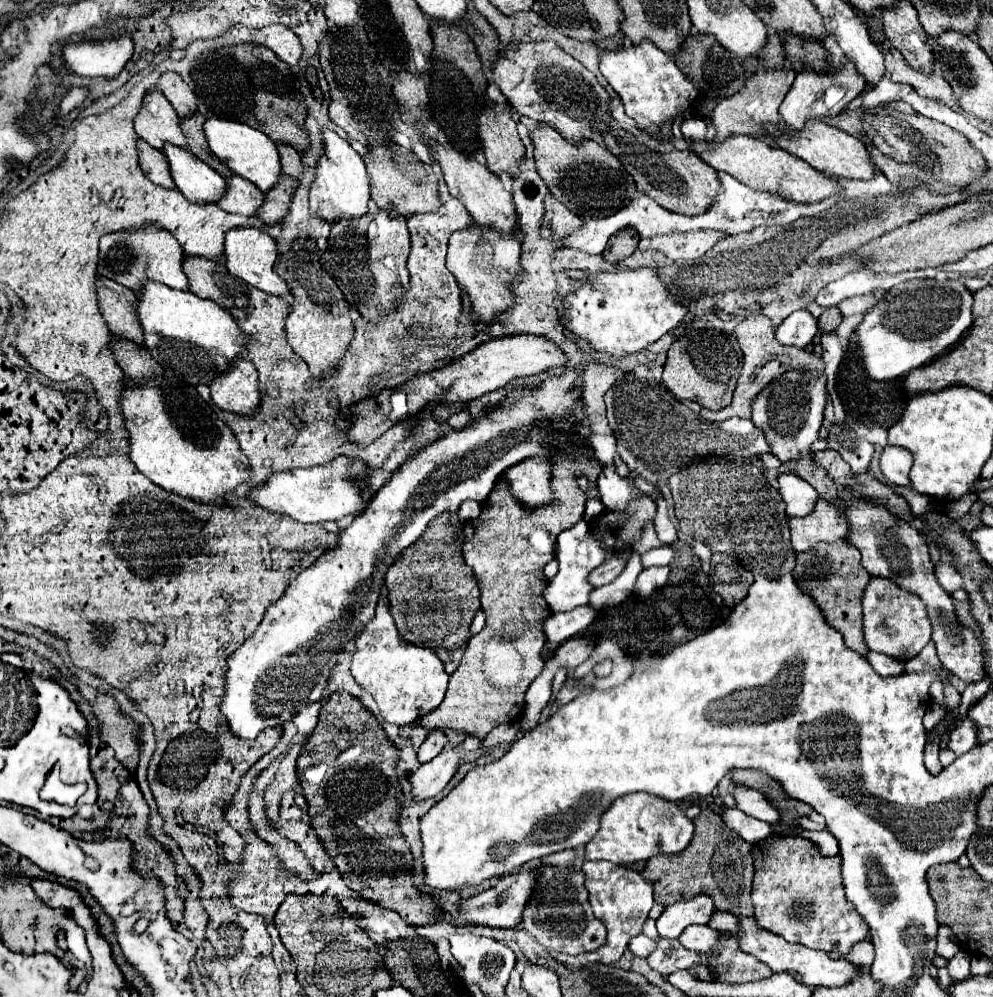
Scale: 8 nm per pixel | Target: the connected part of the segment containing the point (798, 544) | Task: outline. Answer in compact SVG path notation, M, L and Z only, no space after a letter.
M818 499L816 509L802 519L790 519L792 547L794 551L810 551L818 541L836 541L846 537L848 525L838 515L838 505L830 505L824 499Z

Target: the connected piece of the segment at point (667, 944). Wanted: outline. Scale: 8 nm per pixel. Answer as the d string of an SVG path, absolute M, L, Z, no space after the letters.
M658 937L658 949L648 957L648 965L664 975L670 975L678 969L688 969L694 965L704 965L704 959L700 953L692 953L684 949L678 939L664 939Z

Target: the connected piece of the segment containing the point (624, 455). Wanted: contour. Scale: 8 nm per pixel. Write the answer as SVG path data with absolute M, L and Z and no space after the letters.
M636 367L632 371L628 371L604 395L604 401L606 401L610 427L614 429L614 435L618 441L618 457L628 465L630 477L642 477L644 481L648 481L654 487L654 491L648 495L648 497L652 497L652 501L656 501L656 503L660 501L660 491L668 487L668 477L672 477L680 469L686 469L688 459L696 461L702 455L720 455L720 457L732 455L732 459L736 459L736 457L750 459L750 457L756 457L756 455L768 451L768 443L764 439L764 433L758 427L754 427L750 419L732 417L724 423L704 421L692 409L688 409L684 403L674 401L674 397L662 385L648 381L646 375L648 375L648 367Z

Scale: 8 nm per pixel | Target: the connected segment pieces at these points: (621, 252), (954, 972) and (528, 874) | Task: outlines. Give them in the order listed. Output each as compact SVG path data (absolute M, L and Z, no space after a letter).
M624 229L608 241L608 247L604 249L604 259L610 263L620 263L626 257L630 257L636 247L638 247L638 235L634 233L634 229Z
M960 951L958 955L954 955L954 957L948 961L946 969L948 969L948 973L950 973L950 977L952 977L954 981L966 979L966 977L970 975L970 955L964 953L964 951Z
M542 863L542 865L536 865L536 867L522 867L522 871L516 871L516 873L512 873L512 875L508 875L508 877L500 877L498 879L498 883L494 885L494 887L490 887L488 891L482 891L480 895L474 895L474 897L470 897L470 899L466 899L466 901L462 901L456 909L456 913L446 913L446 917L444 917L444 921L448 921L448 923L452 923L452 925L462 925L462 923L474 923L474 925L492 925L492 927L520 927L522 929L522 925L520 925L520 913L524 913L524 905L528 905L528 897L532 895L532 889L536 889L536 873L540 873L540 869L544 867L546 863Z

